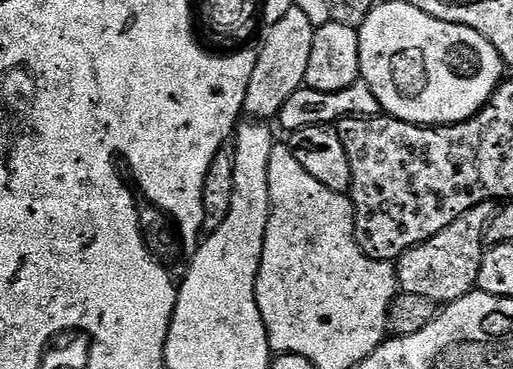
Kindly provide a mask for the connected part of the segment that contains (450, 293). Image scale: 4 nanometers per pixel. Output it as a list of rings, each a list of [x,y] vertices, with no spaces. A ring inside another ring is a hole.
[[[497,201],[482,202],[474,206],[474,210],[466,210],[462,218],[454,218],[446,230],[438,230],[438,234],[434,234],[434,238],[425,244],[406,250],[406,254],[395,261],[401,289],[410,294],[422,294],[422,298],[430,298],[438,306],[450,304],[473,291],[477,287],[476,279],[486,251],[484,232],[496,217],[497,211]]]

